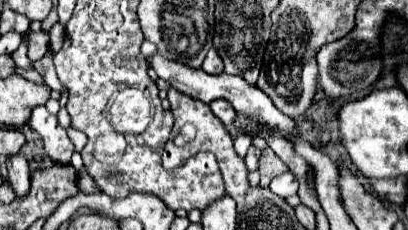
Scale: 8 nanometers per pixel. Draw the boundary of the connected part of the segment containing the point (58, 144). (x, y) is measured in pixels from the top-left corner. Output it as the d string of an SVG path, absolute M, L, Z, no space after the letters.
M45 106L33 108L29 118L29 128L39 132L39 136L45 142L45 152L53 162L67 164L73 154L73 142L67 138L65 128L57 122L57 116L51 116Z

